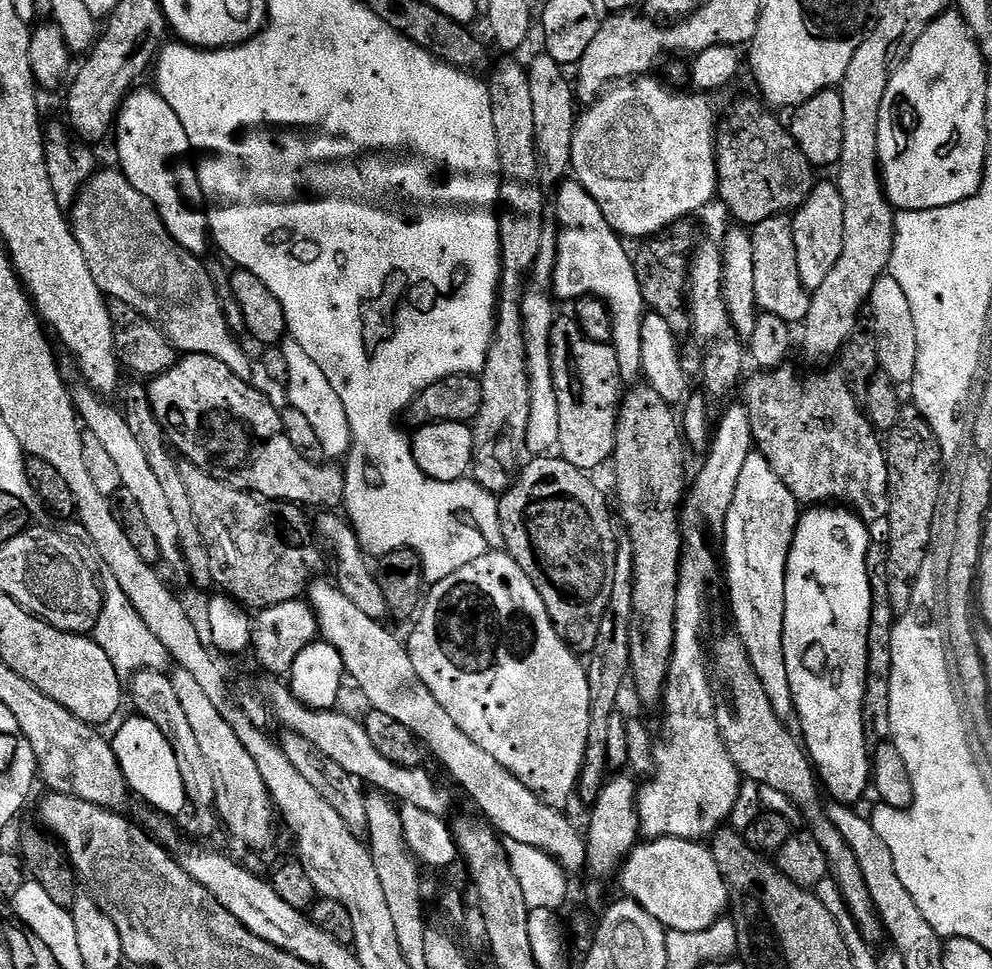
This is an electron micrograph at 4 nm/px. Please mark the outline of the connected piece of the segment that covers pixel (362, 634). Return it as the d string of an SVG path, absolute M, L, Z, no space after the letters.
M315 579L306 596L318 621L321 639L332 645L343 659L345 673L364 691L366 699L375 711L394 718L416 736L425 749L428 748L452 771L451 779L471 779L479 775L489 759L486 750L475 744L446 714L444 707L414 670L407 647L392 634L381 621L364 614L358 606L342 594L331 581Z

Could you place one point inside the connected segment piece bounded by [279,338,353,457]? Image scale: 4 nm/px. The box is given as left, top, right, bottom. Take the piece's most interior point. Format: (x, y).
(310, 390)

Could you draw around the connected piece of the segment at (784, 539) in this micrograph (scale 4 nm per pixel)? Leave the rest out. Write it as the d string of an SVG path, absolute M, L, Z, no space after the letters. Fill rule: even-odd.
M751 451L738 478L727 523L722 531L724 548L732 553L732 579L728 582L728 592L732 595L734 628L744 644L748 641L748 632L752 632L752 628L744 624L744 620L748 620L748 608L752 608L752 612L756 612L756 608L768 608L768 612L772 612L772 608L776 608L776 612L784 611L788 555L801 515L800 501L790 494L790 490L786 490L782 478L774 474L770 462L766 462L762 453ZM744 596L752 596L752 600L744 600Z

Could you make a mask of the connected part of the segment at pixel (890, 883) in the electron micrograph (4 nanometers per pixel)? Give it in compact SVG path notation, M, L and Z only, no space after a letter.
M839 802L829 803L825 814L858 859L862 876L866 879L867 889L874 900L876 912L880 914L881 925L887 933L890 932L889 937L892 942L910 944L912 938L916 938L916 942L920 940L924 942L928 936L928 929L931 927L926 922L925 916L921 914L920 905L914 902L913 896L902 886L901 879L897 876L893 855L890 854L889 847L881 833L878 834L874 830L874 824L871 821L858 817L855 809L849 805Z

